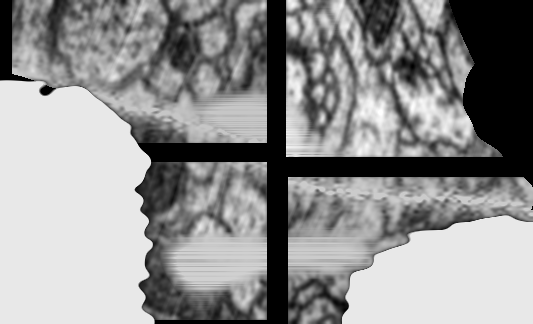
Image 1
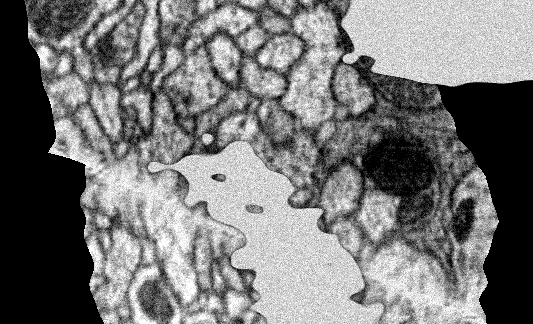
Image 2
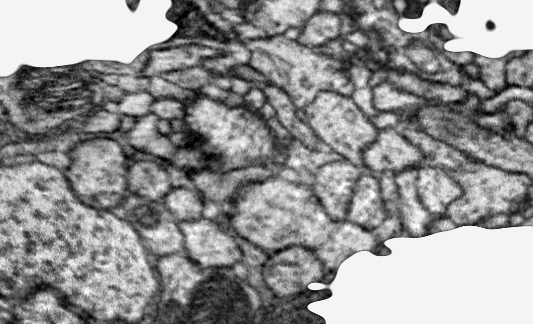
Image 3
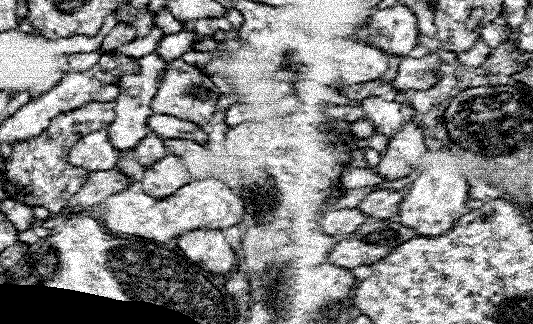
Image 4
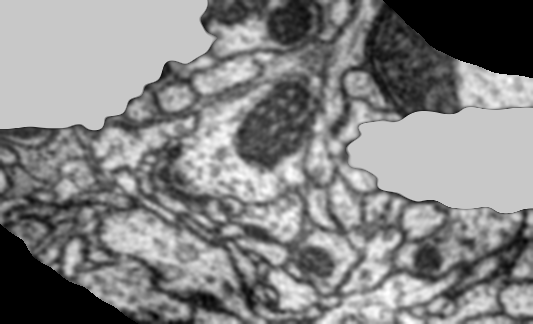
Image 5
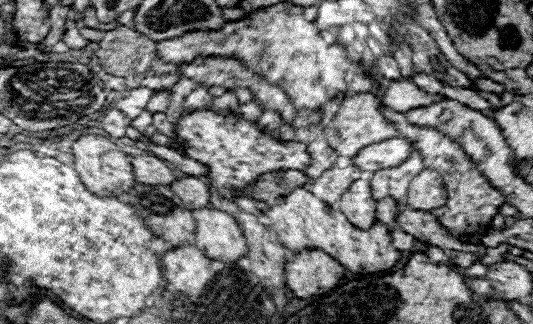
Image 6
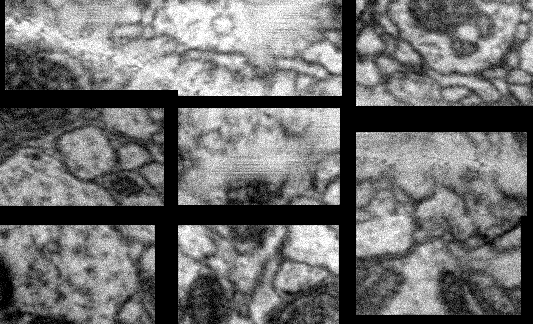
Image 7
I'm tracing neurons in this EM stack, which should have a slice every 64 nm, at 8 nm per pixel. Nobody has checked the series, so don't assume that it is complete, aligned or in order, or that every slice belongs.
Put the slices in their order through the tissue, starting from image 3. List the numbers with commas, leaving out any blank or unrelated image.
3, 1, 6, 2, 4, 7, 5

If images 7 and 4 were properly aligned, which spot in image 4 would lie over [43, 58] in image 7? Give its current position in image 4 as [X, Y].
[506, 93]

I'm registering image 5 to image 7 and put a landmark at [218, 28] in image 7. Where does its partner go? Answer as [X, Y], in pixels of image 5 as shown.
[185, 248]

